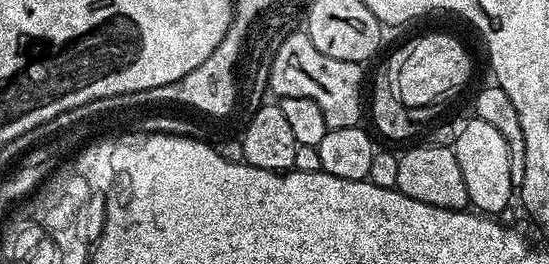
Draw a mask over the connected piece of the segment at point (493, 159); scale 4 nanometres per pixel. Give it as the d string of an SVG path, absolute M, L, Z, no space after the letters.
M473 117L465 121L464 131L456 138L454 149L458 168L462 168L462 180L466 180L469 203L481 215L500 216L500 213L511 202L514 202L514 179L510 168L510 152L506 140L502 140L502 132L498 132L494 124L486 124L486 120Z

